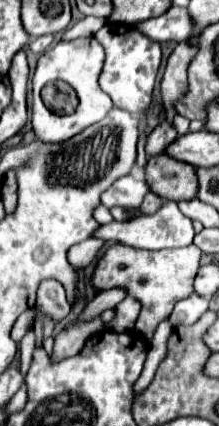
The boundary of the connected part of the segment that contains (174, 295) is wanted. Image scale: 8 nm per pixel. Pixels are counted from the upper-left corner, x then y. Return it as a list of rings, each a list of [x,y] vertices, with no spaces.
[[[115,243],[103,251],[99,257],[95,271],[91,275],[91,283],[97,291],[123,287],[129,297],[141,303],[141,315],[137,319],[137,333],[149,343],[157,325],[171,315],[175,303],[185,299],[193,291],[193,279],[199,271],[199,257],[201,249],[195,245],[183,249],[161,249],[161,251],[147,251],[139,247],[131,247],[125,243]]]

